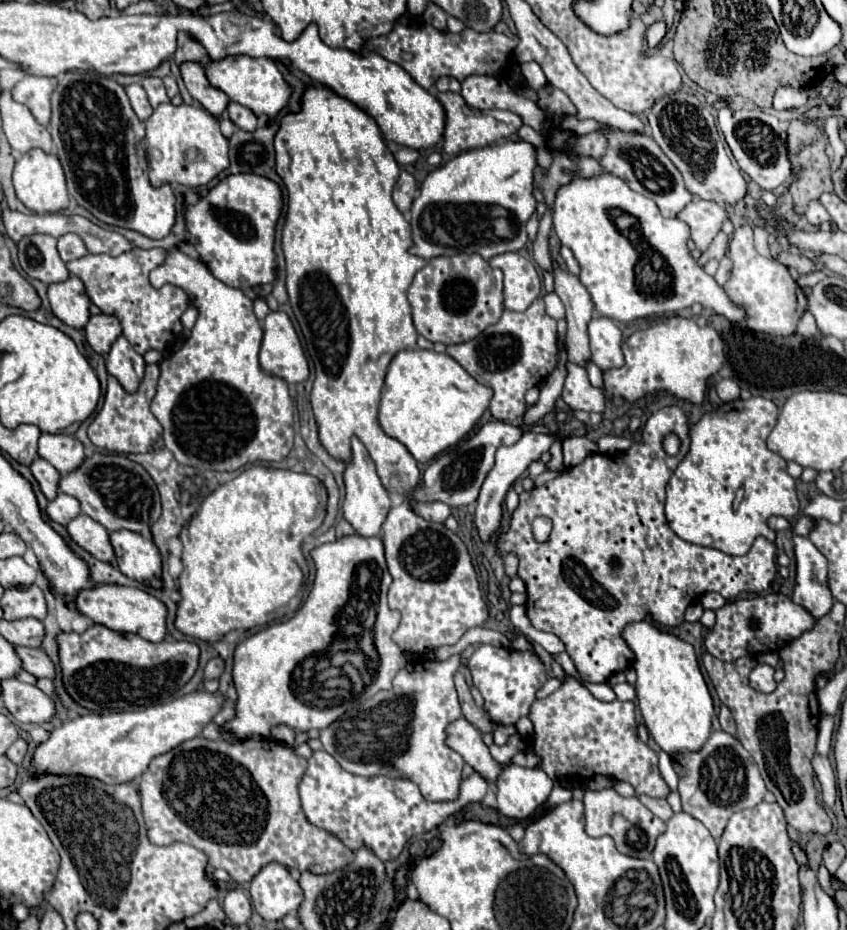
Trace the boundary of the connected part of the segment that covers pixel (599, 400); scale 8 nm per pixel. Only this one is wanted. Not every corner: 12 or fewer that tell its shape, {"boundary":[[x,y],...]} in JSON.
{"boundary":[[567,361],[563,401],[571,409],[605,411],[605,393],[581,365]]}

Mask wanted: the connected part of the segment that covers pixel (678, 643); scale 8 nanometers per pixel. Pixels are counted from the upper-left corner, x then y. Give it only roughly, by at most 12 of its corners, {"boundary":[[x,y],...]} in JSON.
{"boundary":[[627,625],[639,709],[671,757],[699,751],[715,711],[695,649]]}

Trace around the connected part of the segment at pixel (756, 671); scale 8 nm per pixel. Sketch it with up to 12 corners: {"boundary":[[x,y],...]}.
{"boundary":[[755,665],[751,687],[761,693],[775,689],[773,667]]}

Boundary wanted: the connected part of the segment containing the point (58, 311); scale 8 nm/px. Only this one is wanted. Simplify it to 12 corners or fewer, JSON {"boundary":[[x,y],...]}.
{"boundary":[[79,277],[49,285],[53,313],[73,329],[91,317]]}

